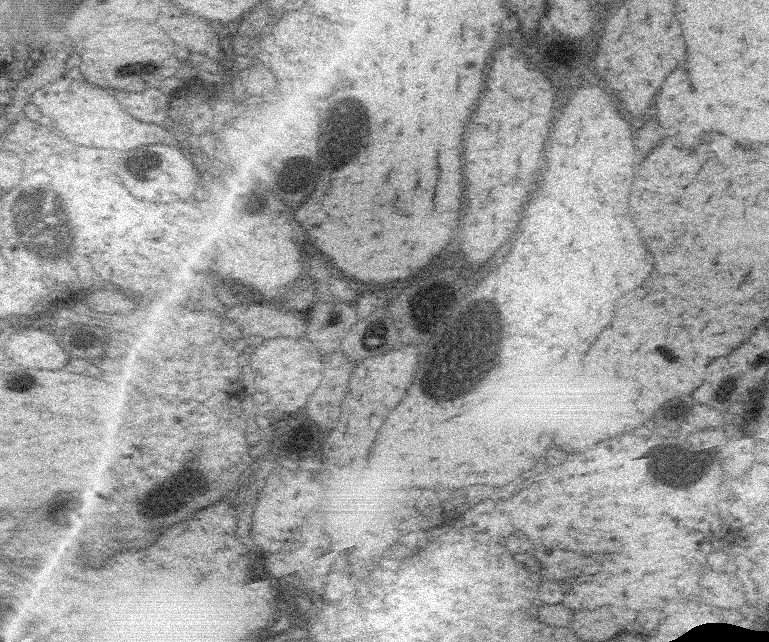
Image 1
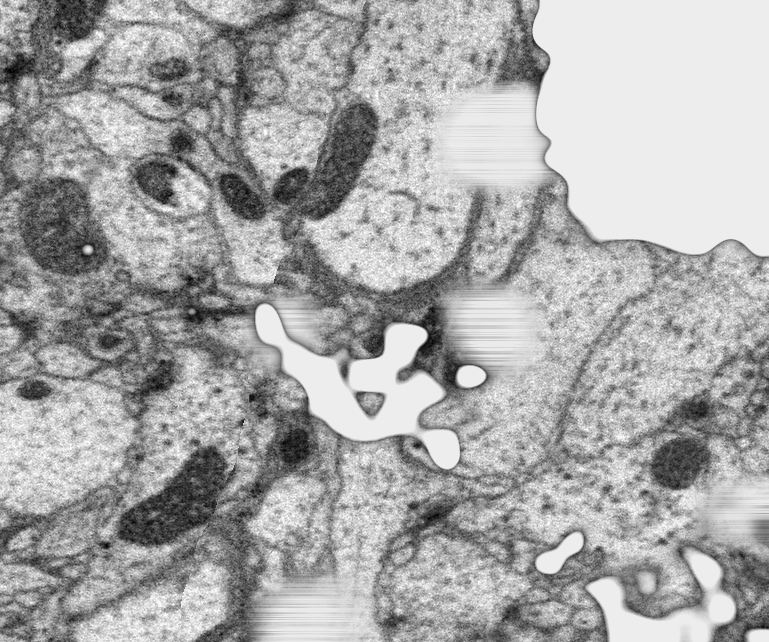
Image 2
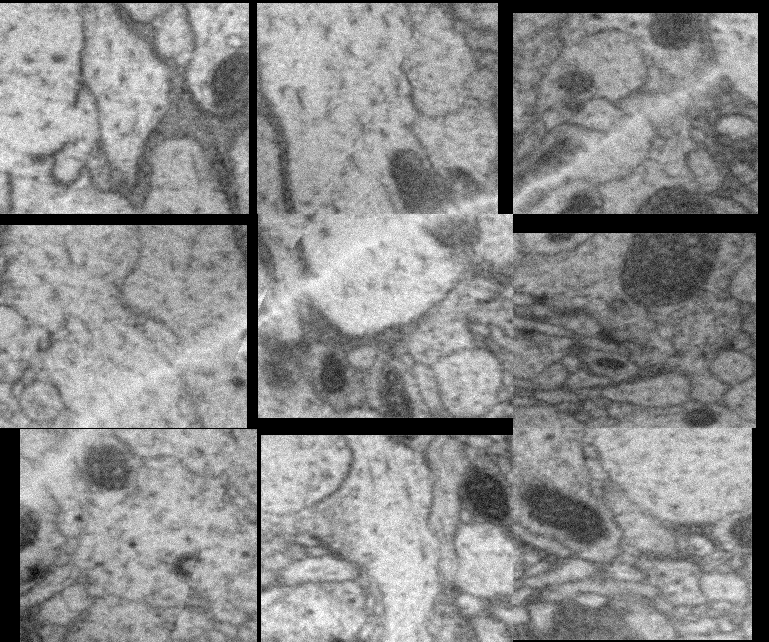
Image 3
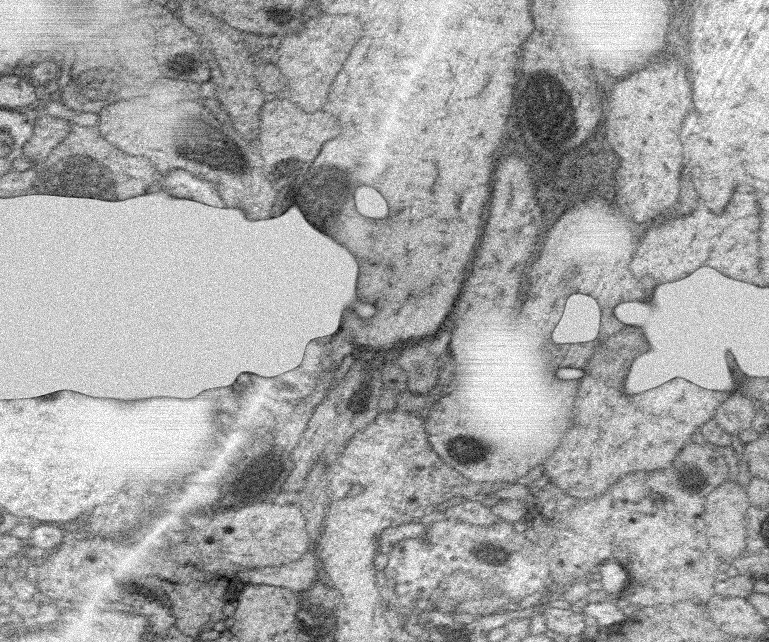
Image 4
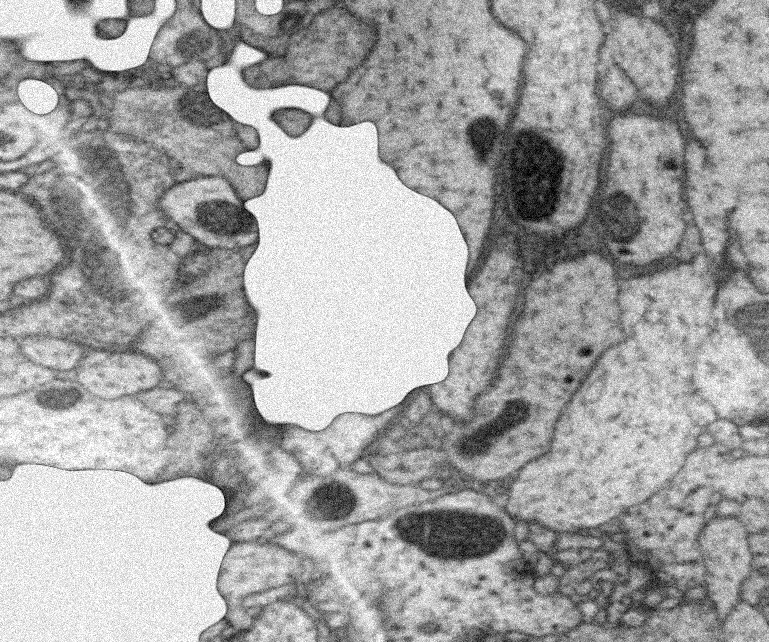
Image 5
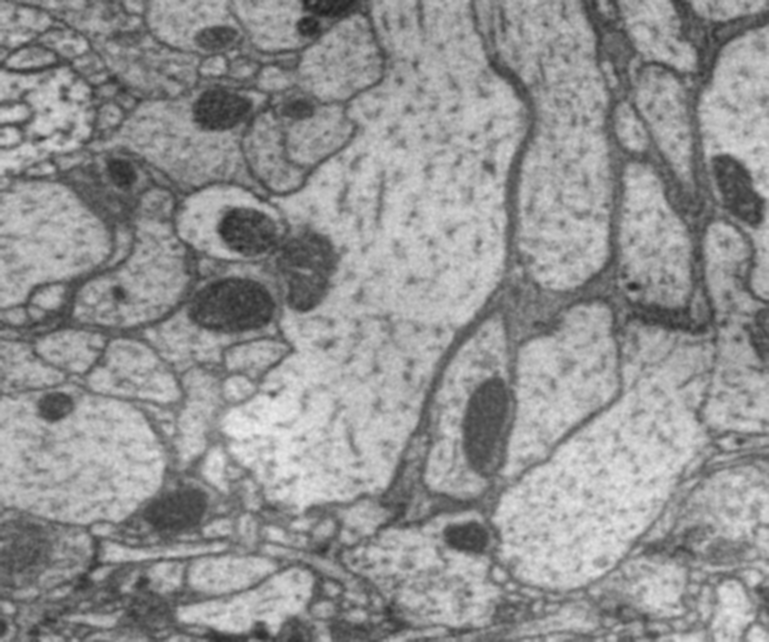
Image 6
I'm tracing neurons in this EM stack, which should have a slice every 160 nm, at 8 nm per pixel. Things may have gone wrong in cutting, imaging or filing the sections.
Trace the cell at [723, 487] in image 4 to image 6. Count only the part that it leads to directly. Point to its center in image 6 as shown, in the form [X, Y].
[733, 612]

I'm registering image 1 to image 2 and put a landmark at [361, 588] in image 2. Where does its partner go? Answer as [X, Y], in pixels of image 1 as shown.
[372, 590]

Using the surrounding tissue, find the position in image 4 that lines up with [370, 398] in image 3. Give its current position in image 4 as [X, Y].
[391, 384]

